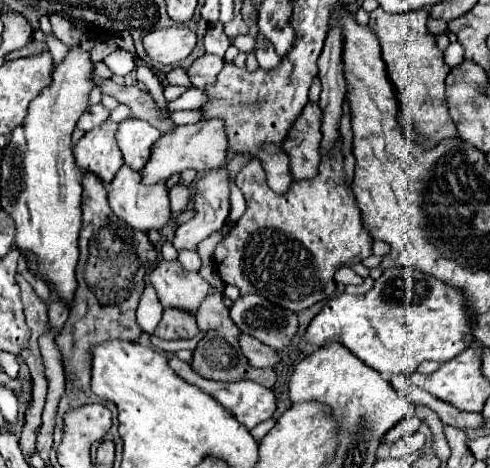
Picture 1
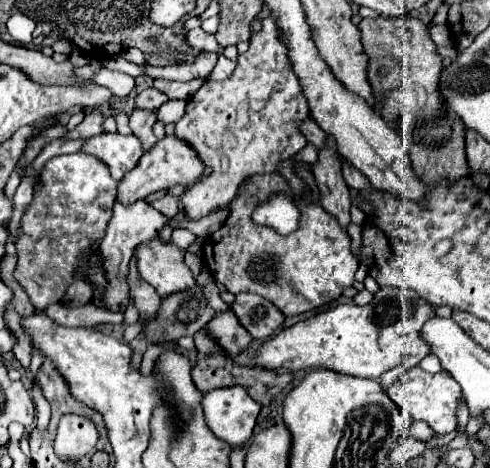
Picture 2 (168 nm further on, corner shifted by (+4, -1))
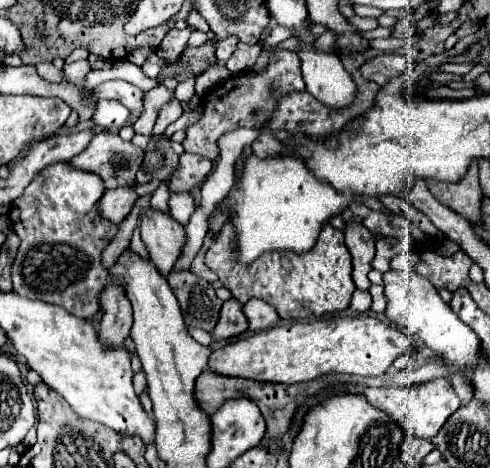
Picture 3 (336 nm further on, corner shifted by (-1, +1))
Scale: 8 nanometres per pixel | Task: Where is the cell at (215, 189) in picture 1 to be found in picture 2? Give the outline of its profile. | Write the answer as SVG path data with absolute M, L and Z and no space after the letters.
M265 17L261 21L261 29L251 35L251 47L239 57L233 75L223 81L205 81L203 87L187 103L185 117L175 123L175 137L189 143L189 147L197 151L199 159L211 171L195 185L187 187L181 197L183 209L189 219L203 219L217 207L227 205L235 197L237 187L245 177L259 173L275 173L281 161L293 157L299 149L307 145L307 141L299 133L299 125L309 115L309 105L301 93L299 79L293 73L293 65L287 59L287 49L277 39L277 33L279 31L275 19Z

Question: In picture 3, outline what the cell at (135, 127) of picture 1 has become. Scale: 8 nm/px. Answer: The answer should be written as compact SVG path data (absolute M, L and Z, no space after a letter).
M100 131L82 153L70 159L70 163L78 169L98 173L104 179L106 189L116 189L136 183L142 155L142 149L120 139L118 133Z

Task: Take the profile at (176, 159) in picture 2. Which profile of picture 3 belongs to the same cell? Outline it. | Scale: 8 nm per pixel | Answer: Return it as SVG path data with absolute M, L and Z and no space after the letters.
M128 185L122 189L110 189L102 197L100 213L102 213L102 217L106 217L114 223L122 223L130 215L136 201L138 201L138 195L136 195L134 185Z

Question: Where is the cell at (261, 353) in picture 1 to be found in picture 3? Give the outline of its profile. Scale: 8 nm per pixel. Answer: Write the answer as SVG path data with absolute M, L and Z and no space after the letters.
M236 299L224 301L222 311L220 311L220 319L218 319L216 327L212 329L214 341L240 337L246 329L248 329L248 321L246 321L246 317L242 313L242 303L236 301Z

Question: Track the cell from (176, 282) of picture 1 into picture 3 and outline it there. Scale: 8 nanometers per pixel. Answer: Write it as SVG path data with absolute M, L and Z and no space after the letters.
M150 207L142 219L140 237L148 249L150 261L164 277L168 277L176 261L182 257L182 249L186 245L184 227L178 225L170 215Z

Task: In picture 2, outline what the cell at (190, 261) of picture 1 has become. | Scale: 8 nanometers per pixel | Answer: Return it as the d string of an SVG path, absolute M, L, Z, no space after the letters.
M177 227L177 229L173 231L171 241L173 241L179 249L183 249L183 251L185 251L185 249L195 241L195 235L193 235L193 233L189 233L187 229L179 229L179 227Z

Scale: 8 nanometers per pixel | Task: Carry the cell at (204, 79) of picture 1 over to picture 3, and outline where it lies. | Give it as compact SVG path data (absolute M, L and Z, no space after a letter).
M228 37L228 39L218 41L218 45L216 45L216 61L218 61L220 65L226 65L226 61L230 59L230 55L232 55L234 49L236 49L236 43L238 43L236 37Z

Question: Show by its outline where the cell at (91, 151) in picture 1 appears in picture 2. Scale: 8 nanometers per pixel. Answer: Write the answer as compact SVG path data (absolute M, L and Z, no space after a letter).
M81 151L59 155L45 163L41 185L37 185L33 201L21 215L21 235L15 241L19 261L13 273L37 311L61 303L81 263L89 255L99 255L99 243L113 213L115 193L117 181L111 179L109 169L93 155Z

